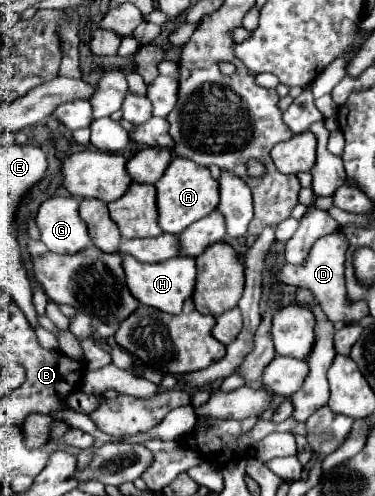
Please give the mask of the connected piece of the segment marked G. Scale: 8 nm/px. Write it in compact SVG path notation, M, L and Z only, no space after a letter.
M76 197L46 199L34 221L40 231L40 241L54 253L76 253L90 245L86 223L78 215Z

